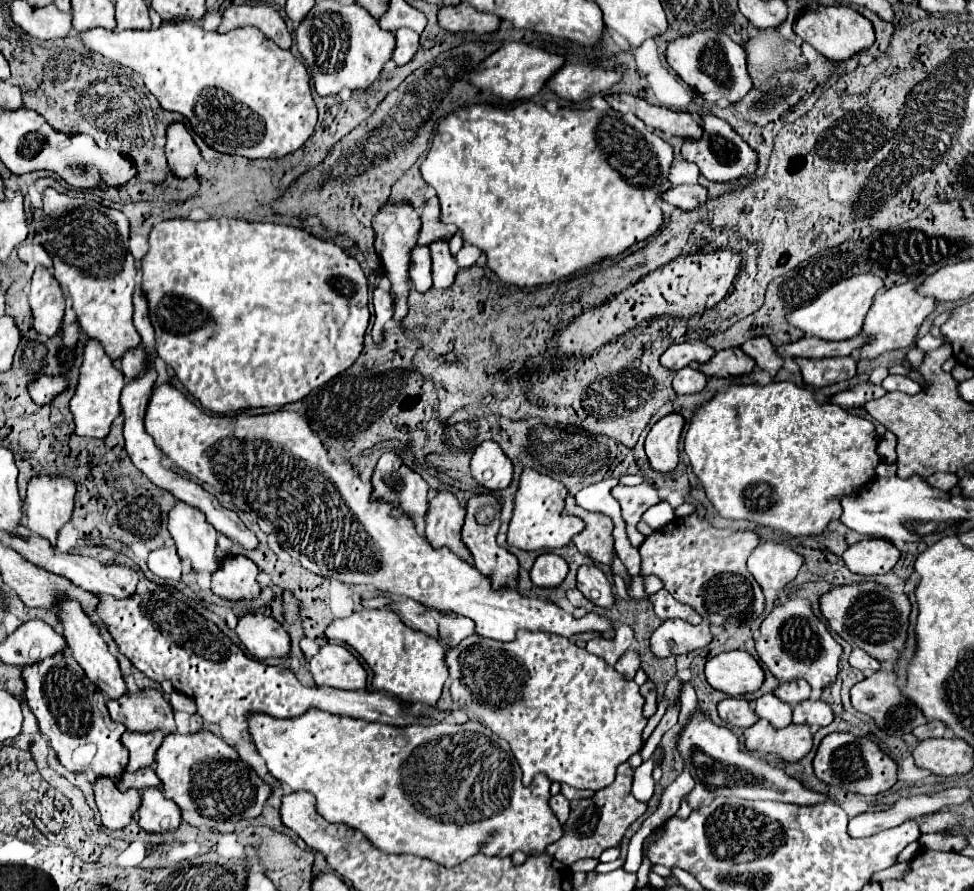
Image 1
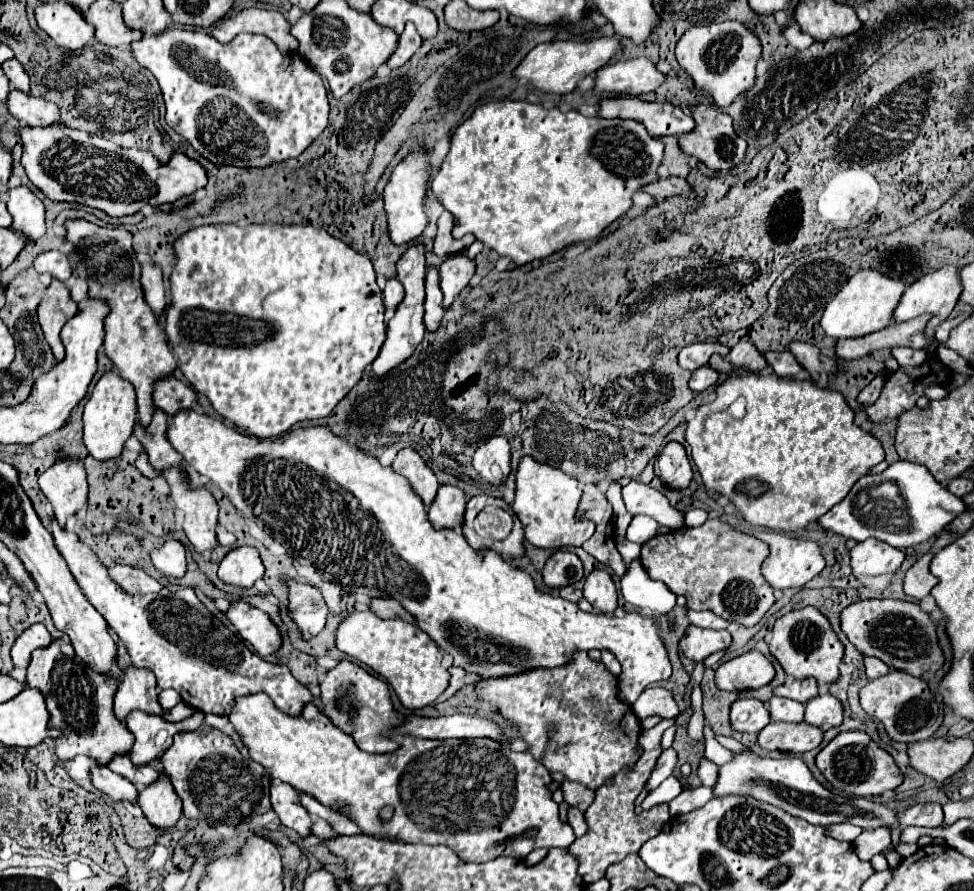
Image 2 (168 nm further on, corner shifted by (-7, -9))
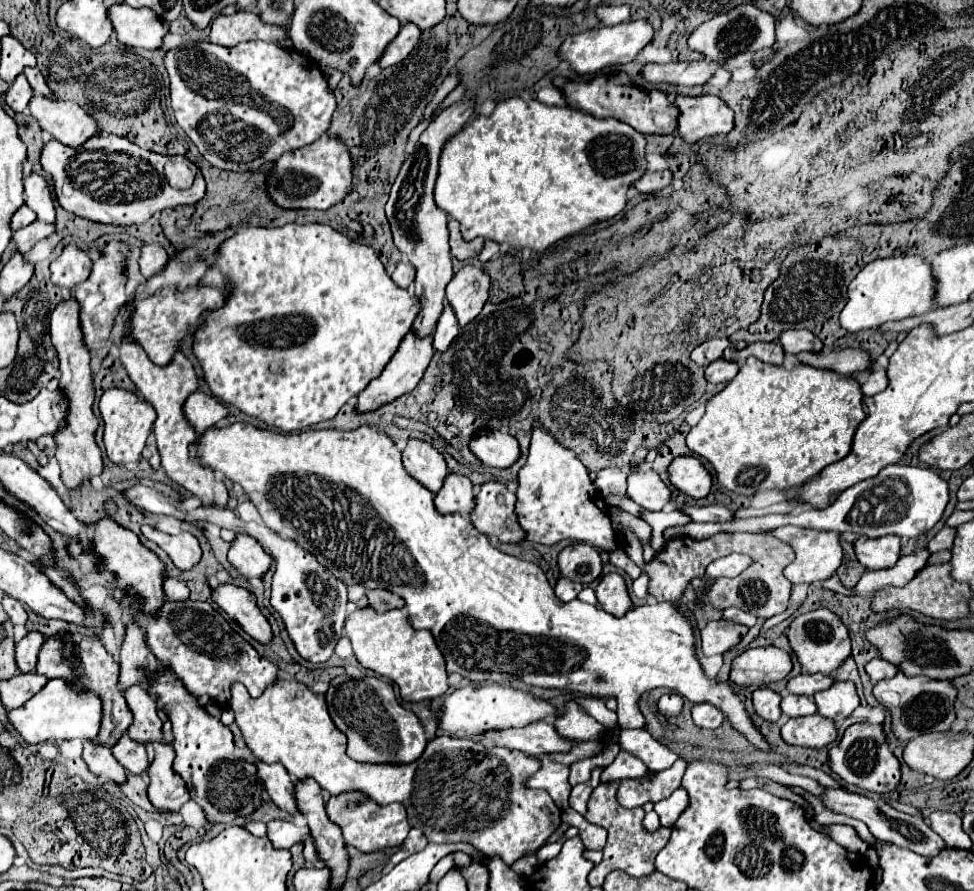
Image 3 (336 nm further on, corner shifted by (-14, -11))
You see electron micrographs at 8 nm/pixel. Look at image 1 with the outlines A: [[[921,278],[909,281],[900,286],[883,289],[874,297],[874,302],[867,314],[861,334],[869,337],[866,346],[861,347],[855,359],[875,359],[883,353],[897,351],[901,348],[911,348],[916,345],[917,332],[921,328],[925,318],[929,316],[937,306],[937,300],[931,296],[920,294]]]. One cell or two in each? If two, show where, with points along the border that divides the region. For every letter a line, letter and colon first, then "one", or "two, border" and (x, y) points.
A: one

